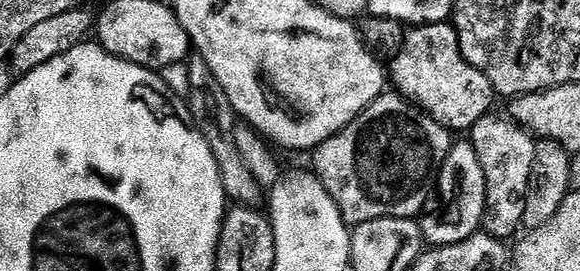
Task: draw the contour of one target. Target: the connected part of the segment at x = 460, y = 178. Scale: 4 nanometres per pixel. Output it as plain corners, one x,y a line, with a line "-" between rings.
461,139
458,145
457,142
450,144
447,159
441,164
439,189
440,185
445,206
442,207
441,213
435,214
434,217
420,218
421,236
433,247
461,244
477,234
485,220
483,166
479,164
479,155
475,155
475,147
468,139

